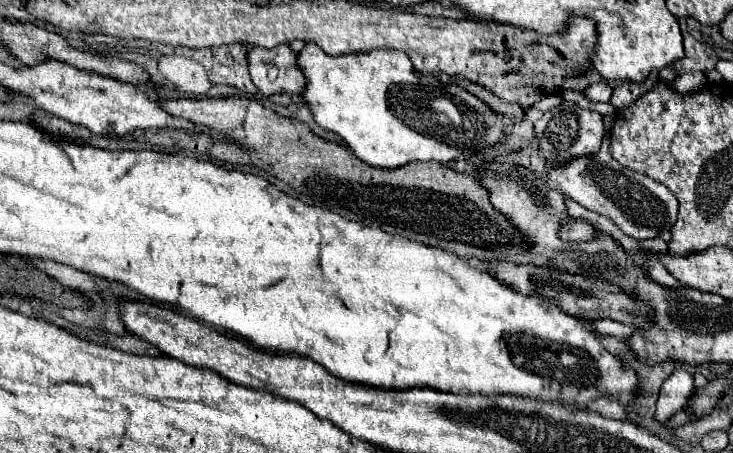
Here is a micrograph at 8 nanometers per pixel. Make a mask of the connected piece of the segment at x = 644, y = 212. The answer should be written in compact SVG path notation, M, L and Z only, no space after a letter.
M608 137L602 141L602 147L596 155L576 157L566 165L552 165L548 169L548 179L552 183L558 183L562 195L614 221L628 237L654 239L660 233L670 231L672 225L676 223L678 213L676 197L664 185L652 181L650 177L644 177L642 173L628 171L624 165L614 161Z

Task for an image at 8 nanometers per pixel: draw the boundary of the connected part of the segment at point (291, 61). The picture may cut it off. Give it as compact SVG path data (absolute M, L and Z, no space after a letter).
M288 45L274 49L252 47L248 51L248 71L254 85L264 93L294 93L304 89L304 75L296 65L296 55Z

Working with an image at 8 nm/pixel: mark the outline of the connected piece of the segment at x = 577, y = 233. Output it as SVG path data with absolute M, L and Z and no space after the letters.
M570 219L568 225L562 227L560 237L566 241L588 241L588 237L594 235L594 227L588 221L582 219Z

